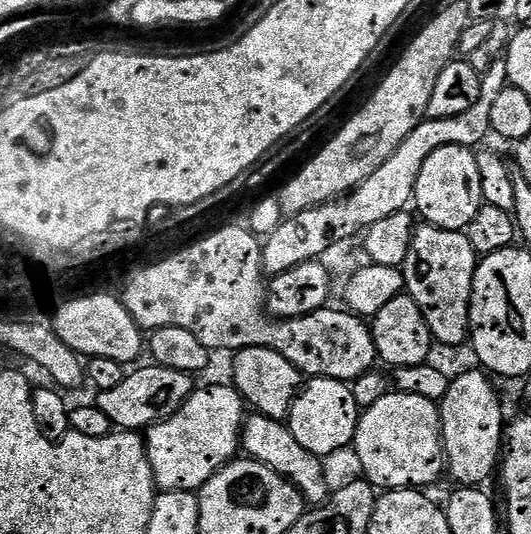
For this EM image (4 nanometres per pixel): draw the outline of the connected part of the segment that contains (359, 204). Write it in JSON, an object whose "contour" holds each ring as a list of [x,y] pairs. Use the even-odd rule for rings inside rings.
{"contour":[[[503,57],[493,58],[490,69],[482,77],[482,97],[466,113],[458,113],[458,117],[442,117],[430,119],[425,117],[421,123],[382,161],[382,165],[366,177],[361,184],[353,188],[350,194],[343,200],[344,211],[352,218],[352,223],[359,229],[367,229],[374,225],[374,221],[383,221],[399,211],[409,210],[410,204],[416,197],[418,185],[418,173],[422,173],[422,165],[426,165],[426,157],[446,145],[458,145],[460,147],[479,148],[484,138],[492,135],[490,125],[490,112],[494,106],[494,100],[502,93],[504,87],[509,86],[506,73],[506,61]],[[480,143],[480,144],[479,144]]]}

